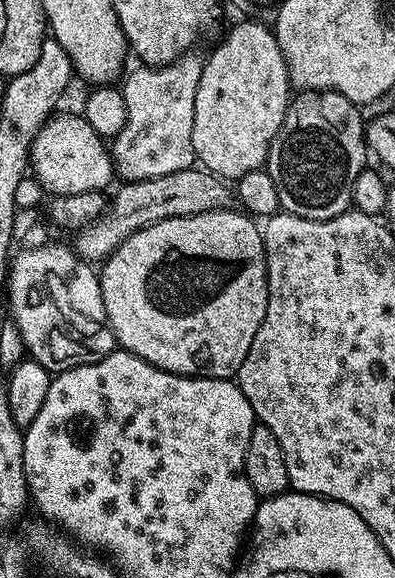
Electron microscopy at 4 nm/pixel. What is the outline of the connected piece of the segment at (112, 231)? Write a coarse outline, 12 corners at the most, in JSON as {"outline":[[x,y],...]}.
{"outline":[[204,168],[126,181],[76,231],[82,262],[104,263],[159,220],[226,205]]}

